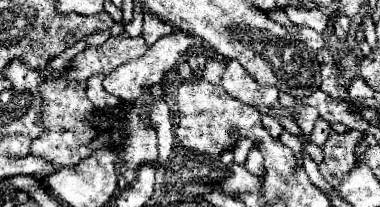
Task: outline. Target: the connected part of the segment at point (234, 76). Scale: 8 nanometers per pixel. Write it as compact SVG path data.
M228 60L220 86L236 100L250 106L256 104L270 106L278 100L278 90L272 86L260 86L252 76L248 76L248 72L240 66L238 60Z

